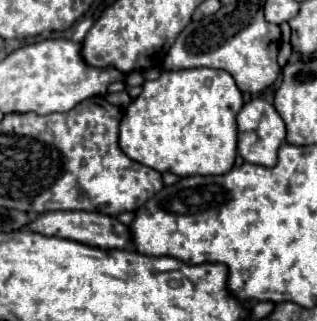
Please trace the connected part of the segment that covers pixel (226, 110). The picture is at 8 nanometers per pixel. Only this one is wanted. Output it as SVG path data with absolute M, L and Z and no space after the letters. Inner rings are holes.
M194 68L180 72L162 72L160 78L148 80L142 88L142 94L126 108L120 124L120 148L128 158L158 172L172 172L178 176L224 174L234 166L236 160L236 114L242 106L244 96L226 70Z

